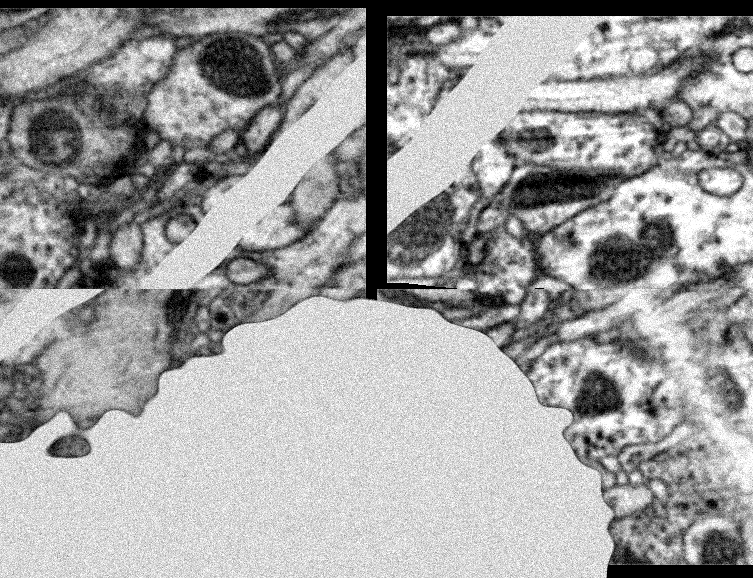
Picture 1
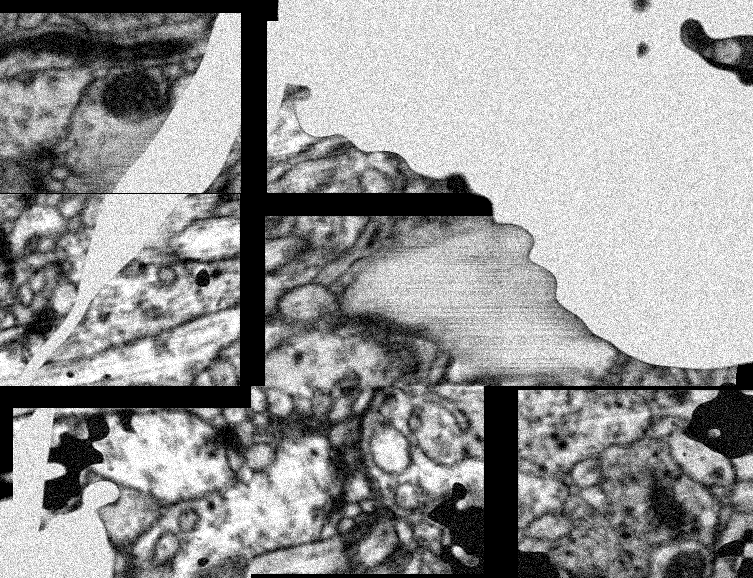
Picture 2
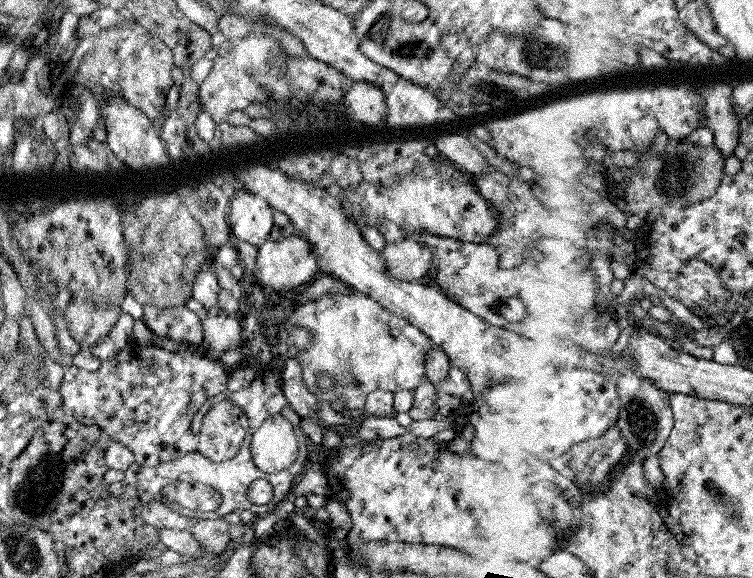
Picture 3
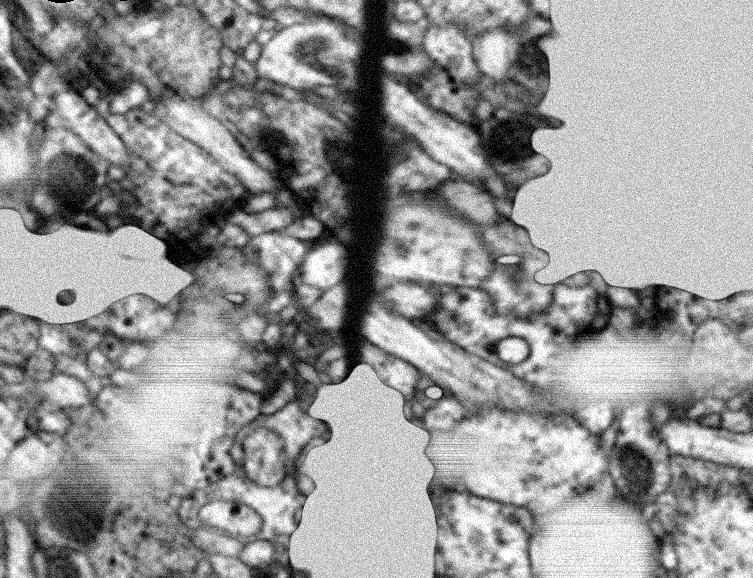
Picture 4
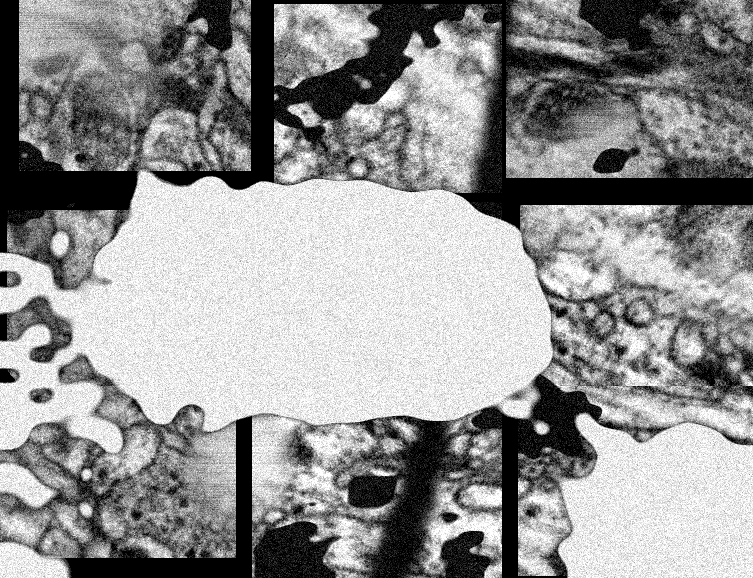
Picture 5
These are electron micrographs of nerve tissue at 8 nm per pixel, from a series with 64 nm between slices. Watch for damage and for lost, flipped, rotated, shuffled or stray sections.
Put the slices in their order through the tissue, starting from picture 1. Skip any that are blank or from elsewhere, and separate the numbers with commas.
1, 5, 2, 3, 4

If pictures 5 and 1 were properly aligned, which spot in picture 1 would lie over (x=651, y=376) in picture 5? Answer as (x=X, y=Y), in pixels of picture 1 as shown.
(x=599, y=49)

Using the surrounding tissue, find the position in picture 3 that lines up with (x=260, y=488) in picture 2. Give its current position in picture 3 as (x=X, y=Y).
(x=417, y=478)

